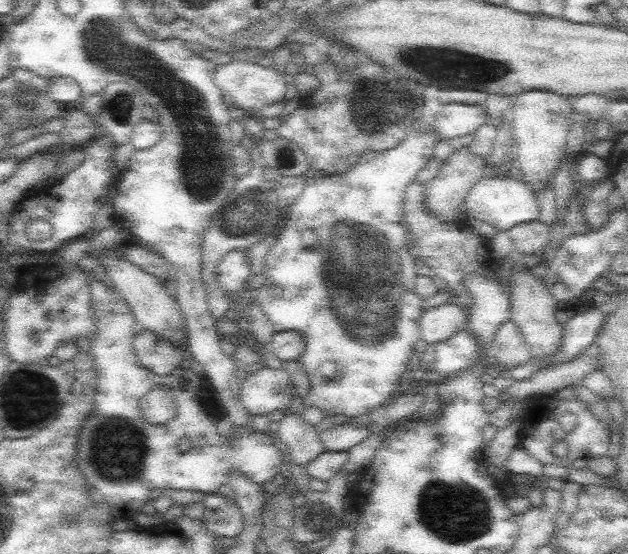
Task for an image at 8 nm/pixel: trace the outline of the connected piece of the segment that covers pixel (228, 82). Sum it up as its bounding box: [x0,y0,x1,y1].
[214,58,286,114]

